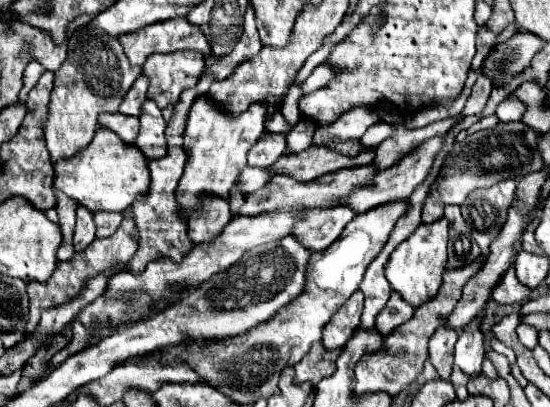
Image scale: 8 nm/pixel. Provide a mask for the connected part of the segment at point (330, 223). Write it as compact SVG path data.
M338 205L332 209L310 209L306 211L304 219L294 225L292 235L296 235L304 247L312 251L324 251L340 237L342 229L354 217L354 209L346 205Z

